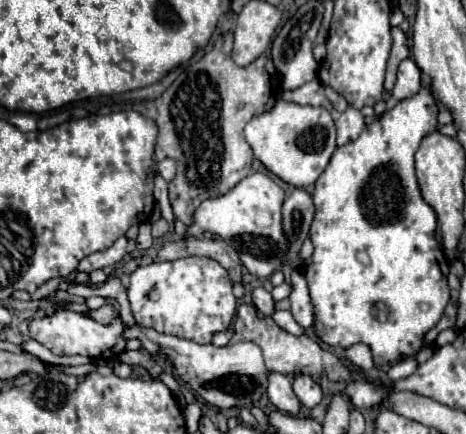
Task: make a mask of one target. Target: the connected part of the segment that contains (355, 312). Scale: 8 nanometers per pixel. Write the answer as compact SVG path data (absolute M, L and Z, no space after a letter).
M422 82L422 90L416 96L398 102L378 116L352 144L336 148L330 164L316 180L312 194L316 206L310 228L314 254L304 262L304 276L314 306L314 332L324 344L334 348L350 348L358 342L366 344L372 350L376 366L416 356L426 332L438 324L450 302L446 282L448 262L436 240L436 212L424 202L414 172L414 152L424 134L438 128L436 118L438 106L430 84Z

